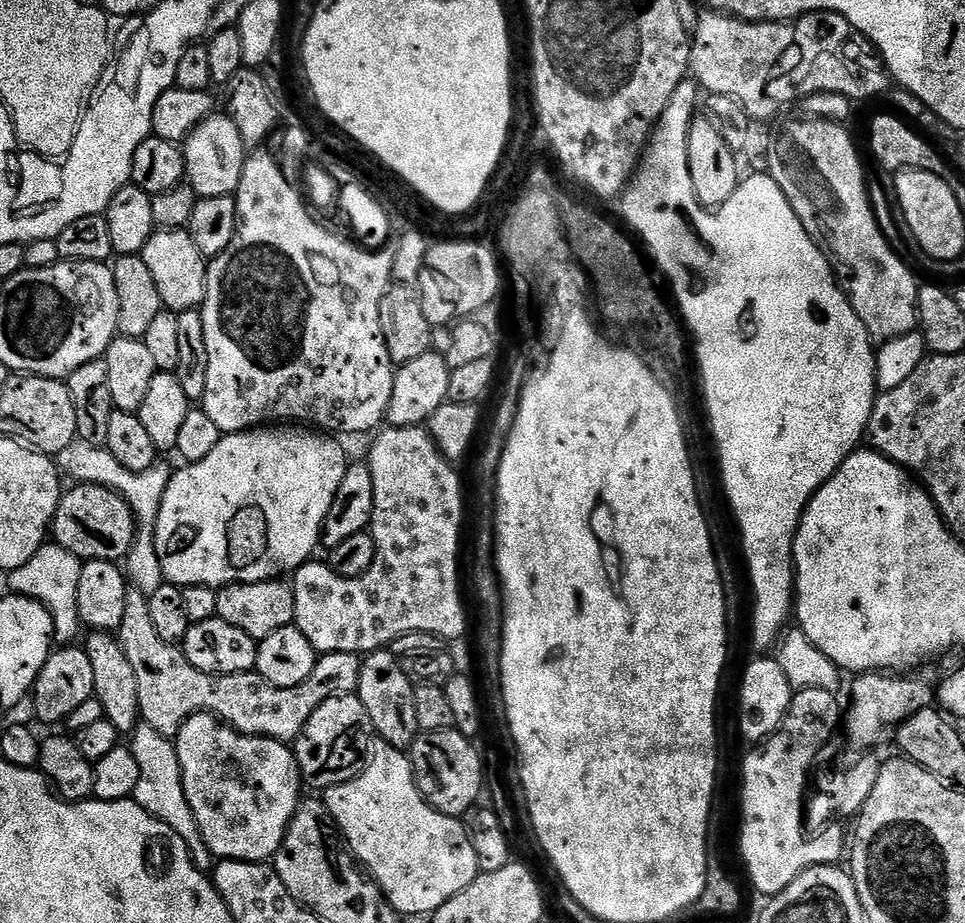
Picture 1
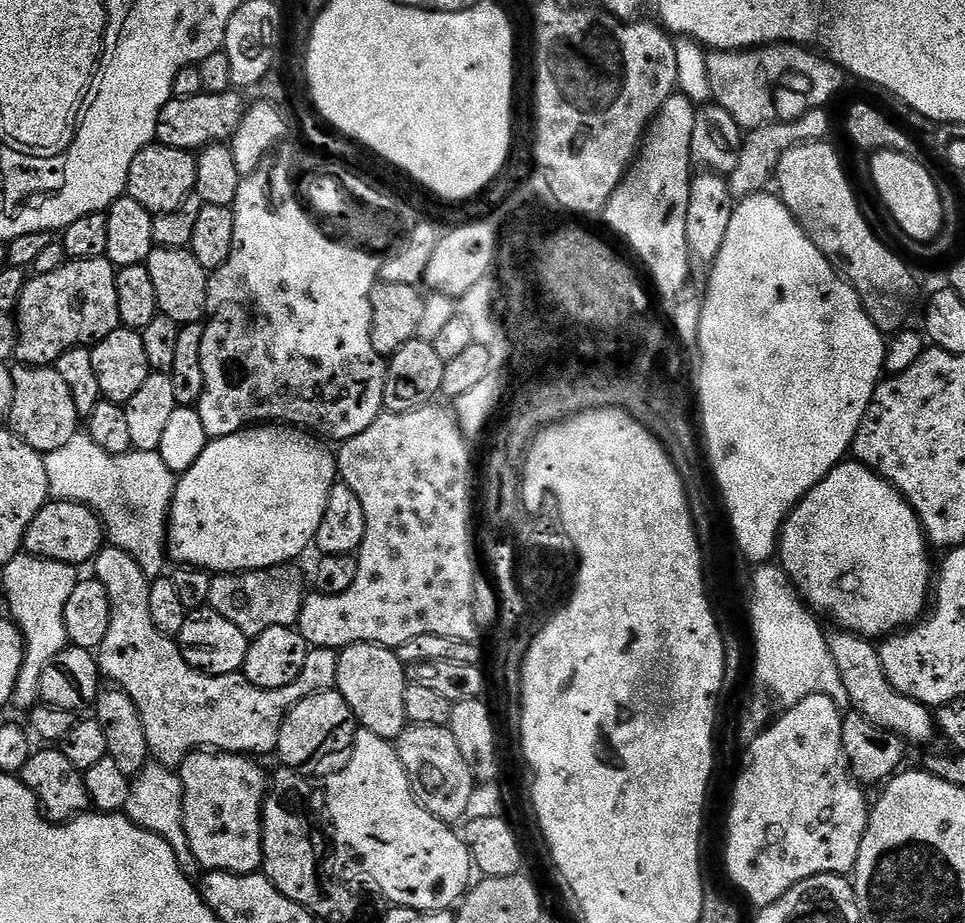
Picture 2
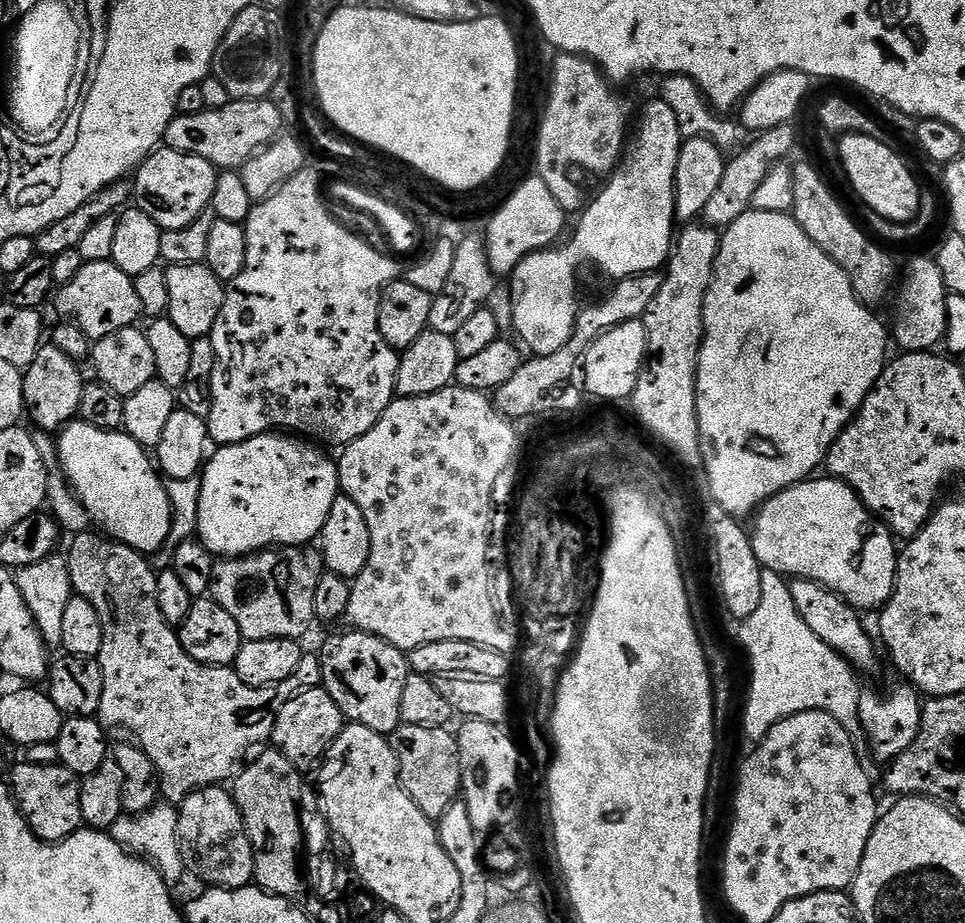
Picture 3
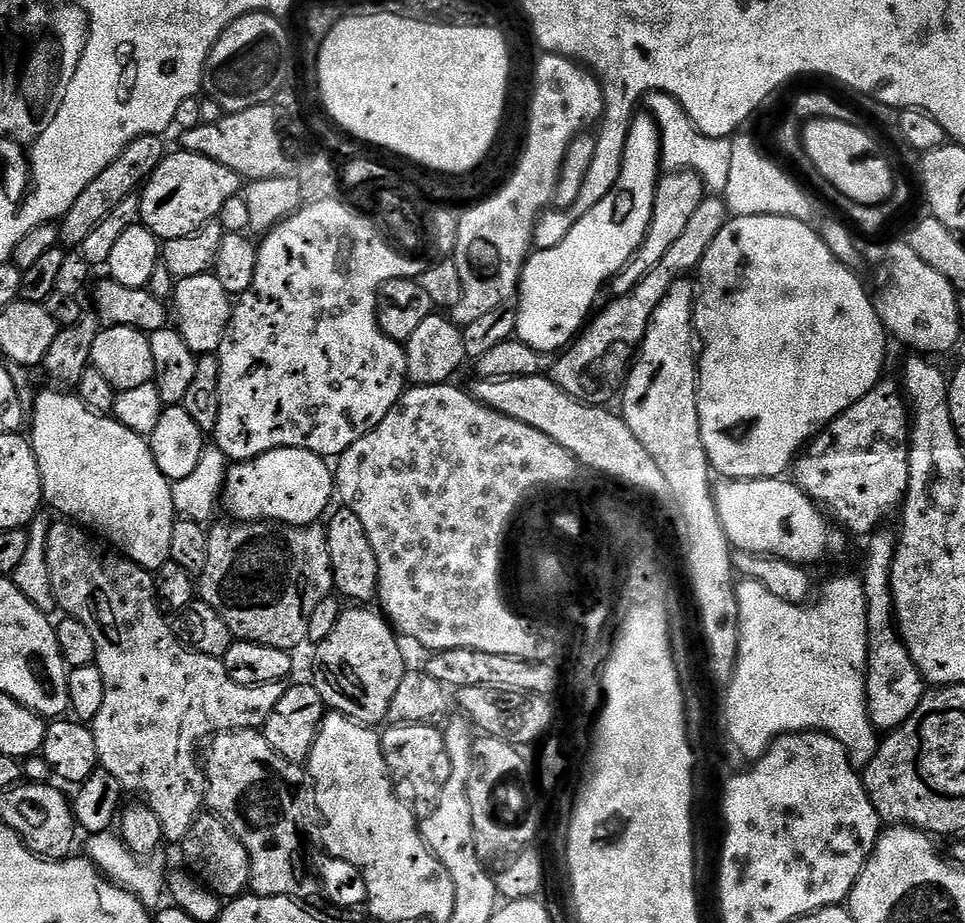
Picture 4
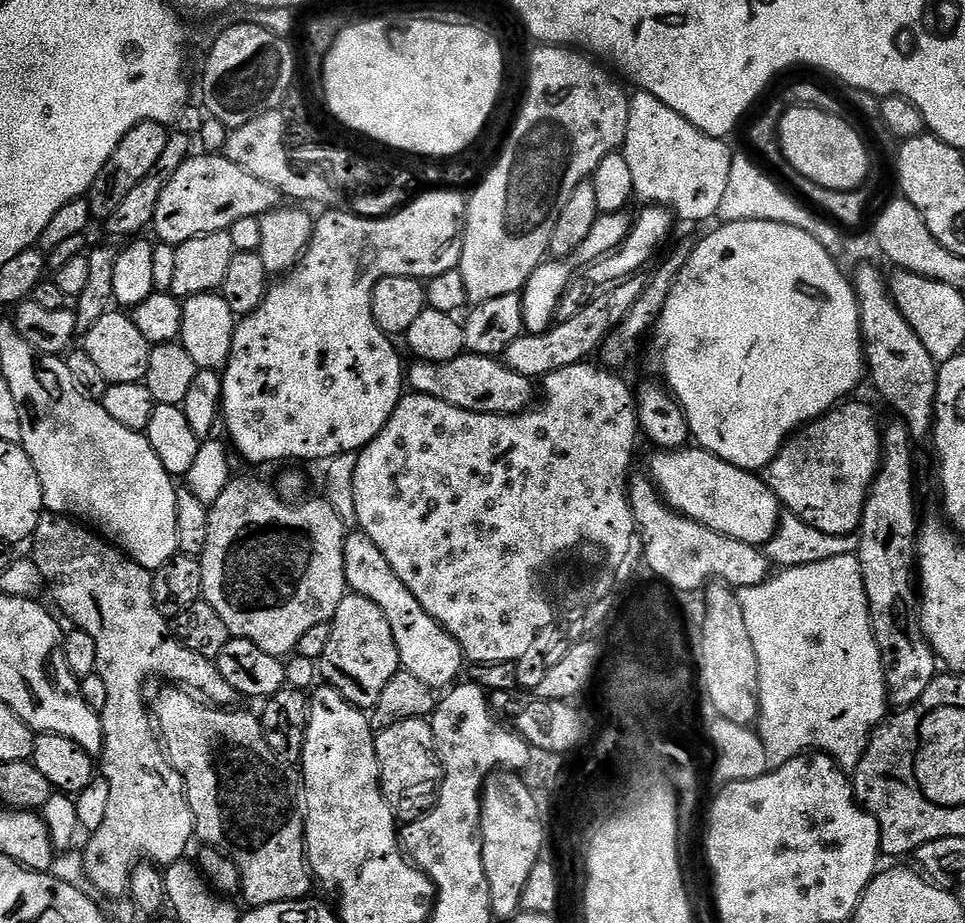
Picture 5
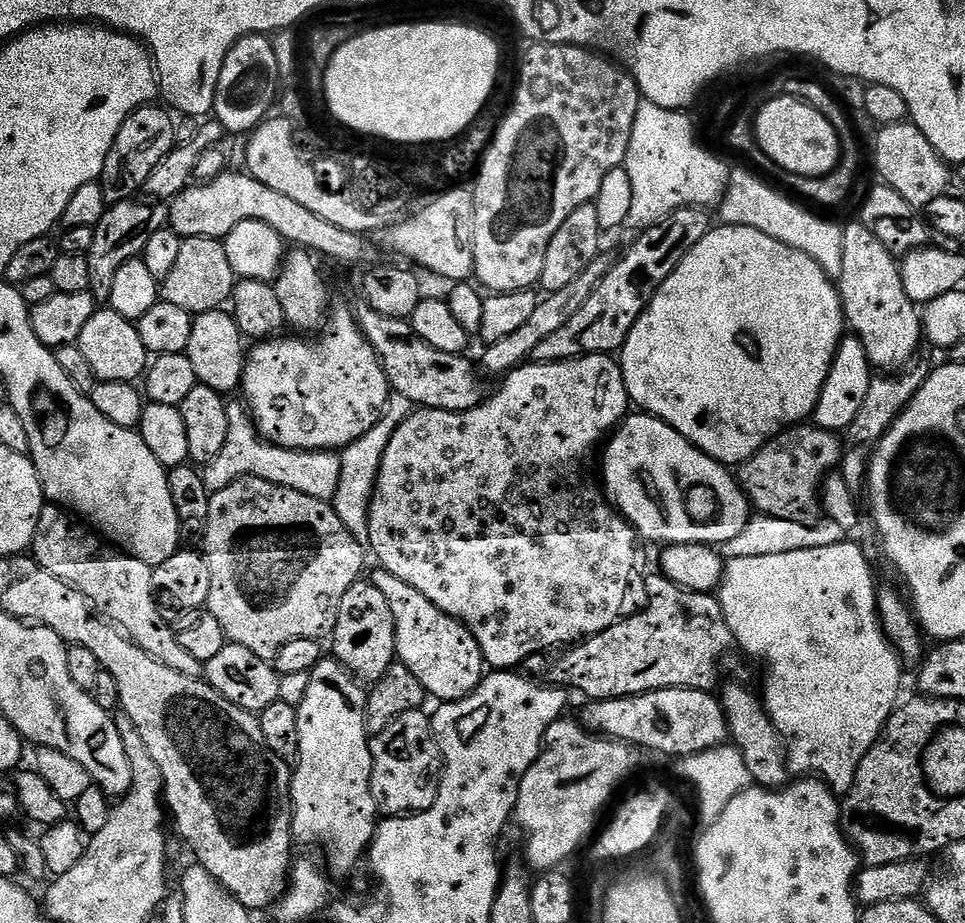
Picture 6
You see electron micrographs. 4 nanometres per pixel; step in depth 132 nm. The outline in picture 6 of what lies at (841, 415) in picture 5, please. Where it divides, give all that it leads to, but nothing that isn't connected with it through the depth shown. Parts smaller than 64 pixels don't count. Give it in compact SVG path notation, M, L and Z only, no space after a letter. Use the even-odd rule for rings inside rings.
M812 422L786 428L772 440L767 440L748 461L739 465L740 486L747 492L751 507L757 513L789 522L817 524L822 517L822 485L830 474L839 469L840 461L844 459L845 447L845 441L837 433L828 428L818 428Z

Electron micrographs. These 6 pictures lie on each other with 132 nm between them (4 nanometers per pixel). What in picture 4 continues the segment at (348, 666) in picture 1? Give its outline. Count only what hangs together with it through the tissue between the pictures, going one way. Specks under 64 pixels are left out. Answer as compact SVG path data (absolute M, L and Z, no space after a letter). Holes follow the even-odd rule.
M53 523L48 540L48 564L57 609L64 611L65 617L80 620L94 638L95 665L106 686L102 710L90 722L94 746L98 746L99 767L114 774L125 793L144 792L143 803L158 814L165 841L183 842L206 804L206 772L201 757L200 760L196 757L200 740L207 741L226 732L263 729L266 718L274 714L285 685L242 686L226 674L221 657L191 652L176 637L173 625L164 621L165 613L156 602L153 573L113 550L81 525Z

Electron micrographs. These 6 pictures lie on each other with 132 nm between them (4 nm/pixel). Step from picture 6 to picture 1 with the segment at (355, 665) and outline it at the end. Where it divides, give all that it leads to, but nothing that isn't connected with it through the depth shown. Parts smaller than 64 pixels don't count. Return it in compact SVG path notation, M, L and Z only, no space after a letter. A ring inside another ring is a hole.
M391 651L369 652L363 657L355 695L360 697L362 706L366 706L366 714L370 714L373 733L401 750L411 749L421 733L414 711L415 693L411 678L402 670L399 659Z

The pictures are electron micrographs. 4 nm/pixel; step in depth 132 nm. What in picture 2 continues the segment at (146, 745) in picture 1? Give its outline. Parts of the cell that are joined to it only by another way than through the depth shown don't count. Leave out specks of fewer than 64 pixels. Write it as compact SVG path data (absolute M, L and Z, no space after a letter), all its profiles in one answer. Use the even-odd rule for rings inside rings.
M149 762L132 780L132 793L126 802L124 812L139 828L158 834L172 847L178 858L178 866L189 878L201 875L202 869L198 858L194 858L194 850L190 850L190 838L186 838L184 787L179 775L173 769L164 764Z

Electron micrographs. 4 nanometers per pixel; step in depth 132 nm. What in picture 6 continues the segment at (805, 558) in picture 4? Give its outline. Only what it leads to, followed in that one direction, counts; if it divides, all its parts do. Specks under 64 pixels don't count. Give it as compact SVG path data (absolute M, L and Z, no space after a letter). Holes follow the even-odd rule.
M647 414L629 415L624 423L608 437L602 448L602 456L604 452L604 480L602 476L602 487L604 495L608 497L609 504L636 529L636 535L641 541L649 540L652 544L660 544L659 546L667 546L670 544L707 544L709 546L721 546L732 538L736 538L743 527L746 526L750 517L750 501L747 492L740 486L739 479L735 475L732 476L727 467L719 464L714 458L706 455L701 448L695 448L686 438L682 438L682 434L678 434L678 430L674 430L666 422L662 422L656 416Z

